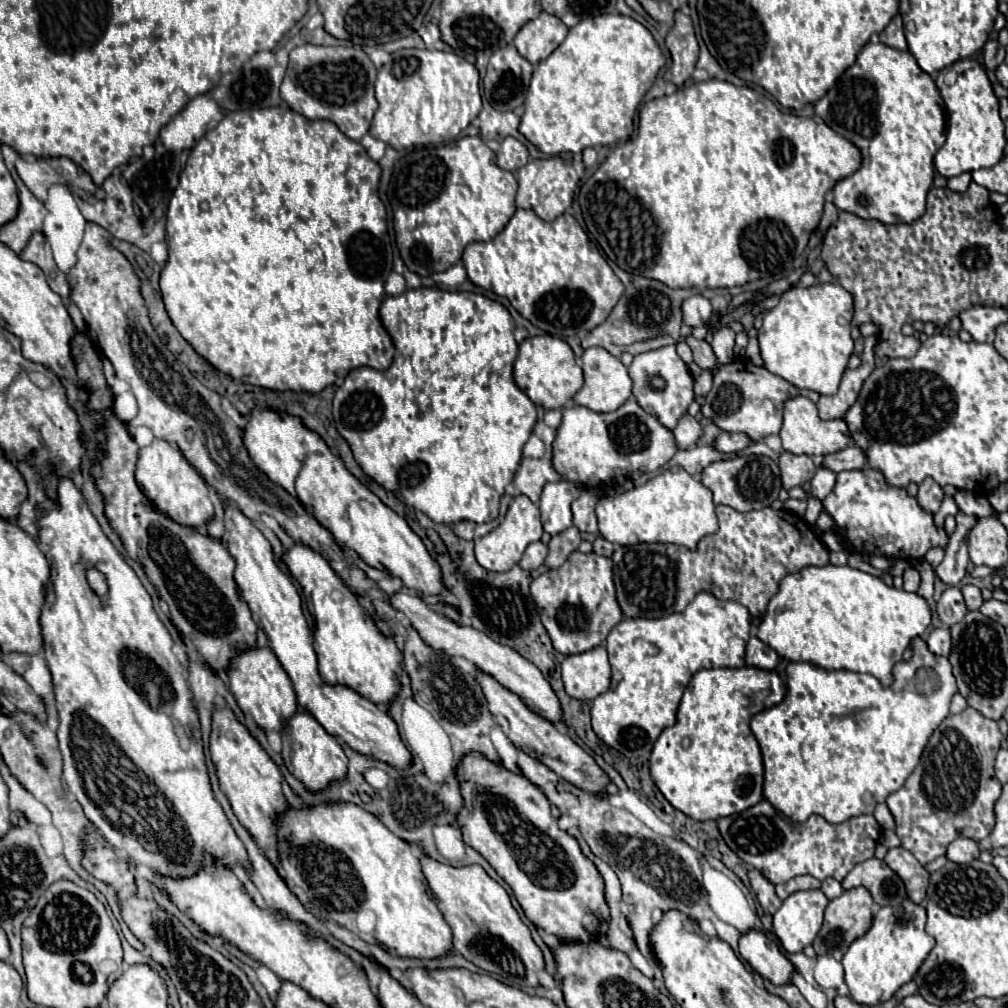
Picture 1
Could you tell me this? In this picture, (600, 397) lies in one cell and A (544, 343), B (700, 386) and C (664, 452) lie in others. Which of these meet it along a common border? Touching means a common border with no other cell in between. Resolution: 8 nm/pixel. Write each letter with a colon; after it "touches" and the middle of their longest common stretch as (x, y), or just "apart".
A: touches (583, 380)
B: apart
C: touches (599, 411)

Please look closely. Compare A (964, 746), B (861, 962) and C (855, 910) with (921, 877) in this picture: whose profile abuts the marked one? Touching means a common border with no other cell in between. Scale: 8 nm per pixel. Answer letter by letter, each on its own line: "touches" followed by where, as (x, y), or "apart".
A: touches (913, 855)
B: touches (914, 901)
C: apart

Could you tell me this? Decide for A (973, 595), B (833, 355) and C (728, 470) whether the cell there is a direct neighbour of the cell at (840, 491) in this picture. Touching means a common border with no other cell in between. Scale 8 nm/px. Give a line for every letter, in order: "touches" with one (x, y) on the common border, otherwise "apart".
A: apart
B: apart
C: apart

